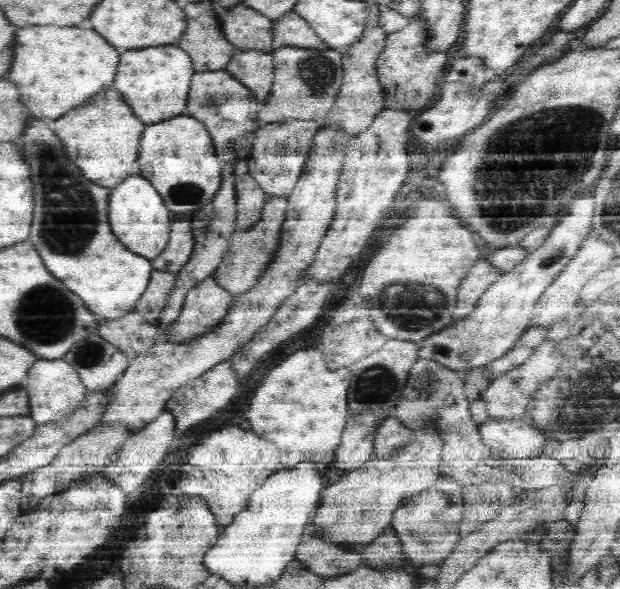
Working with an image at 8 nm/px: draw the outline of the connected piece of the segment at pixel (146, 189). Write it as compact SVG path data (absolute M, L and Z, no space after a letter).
M130 176L112 189L109 219L118 240L134 252L155 259L170 240L173 216L164 197L144 176Z

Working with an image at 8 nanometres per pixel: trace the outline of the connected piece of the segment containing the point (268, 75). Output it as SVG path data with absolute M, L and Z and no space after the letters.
M257 51L238 52L226 70L252 89L258 103L264 105L268 102L275 84L275 65L270 54Z

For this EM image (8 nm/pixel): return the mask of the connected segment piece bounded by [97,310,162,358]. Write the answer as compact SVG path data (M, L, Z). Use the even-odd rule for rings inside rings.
M135 310L122 318L101 321L97 330L99 336L132 358L148 352L153 344L161 340L162 335L159 325L146 322Z

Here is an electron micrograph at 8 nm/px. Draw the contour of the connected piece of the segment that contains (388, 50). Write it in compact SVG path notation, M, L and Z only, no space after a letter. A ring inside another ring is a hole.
M415 16L410 26L387 37L384 49L376 62L375 72L384 92L385 108L388 112L410 113L411 110L424 112L424 108L430 106L430 102L435 100L439 90L446 83L445 75L450 68L446 64L447 55L440 53L428 57L421 48L424 42L426 42L425 31Z

